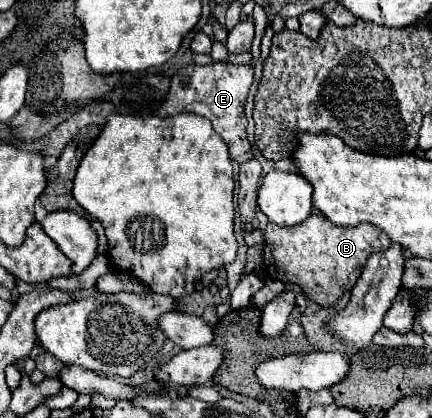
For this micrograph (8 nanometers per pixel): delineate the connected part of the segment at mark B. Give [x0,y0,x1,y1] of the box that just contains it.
[264,214,390,308]

